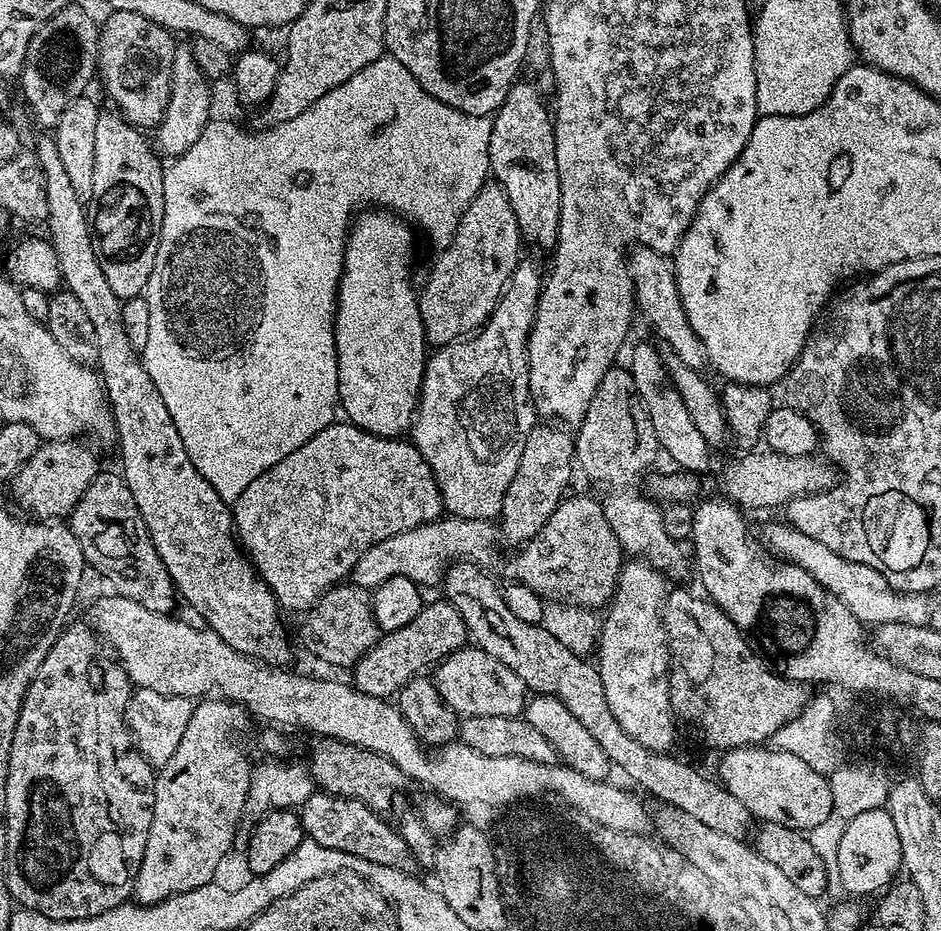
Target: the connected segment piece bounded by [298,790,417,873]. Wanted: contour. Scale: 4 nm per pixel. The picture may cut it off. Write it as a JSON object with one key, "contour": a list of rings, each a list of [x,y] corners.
{"contour":[[[316,790],[300,805],[298,815],[305,837],[318,842],[318,846],[342,850],[342,854],[354,854],[378,866],[390,866],[395,872],[411,873],[417,867],[412,847],[402,838],[399,827],[392,825],[391,828],[381,813],[375,812],[361,800],[349,796],[329,796],[326,792]]]}

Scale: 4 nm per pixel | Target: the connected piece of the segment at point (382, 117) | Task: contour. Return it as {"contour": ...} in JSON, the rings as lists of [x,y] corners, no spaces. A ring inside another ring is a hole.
{"contour":[[[385,54],[370,62],[370,66],[358,70],[358,74],[342,82],[342,86],[334,86],[334,90],[322,94],[322,98],[303,108],[294,118],[265,127],[265,132],[243,132],[228,120],[216,119],[209,119],[202,134],[198,134],[198,142],[175,157],[164,170],[164,209],[158,250],[154,254],[154,270],[150,270],[150,278],[142,293],[146,310],[150,312],[150,332],[142,350],[142,359],[146,374],[150,374],[150,382],[158,386],[158,394],[162,394],[166,410],[170,410],[172,424],[186,446],[186,454],[190,454],[190,462],[225,502],[235,502],[242,490],[258,478],[258,474],[282,462],[286,454],[294,454],[298,446],[310,442],[314,434],[326,430],[337,419],[340,395],[334,342],[336,292],[340,289],[340,271],[344,269],[344,242],[350,231],[350,217],[365,206],[379,206],[399,214],[417,229],[420,227],[428,235],[433,249],[446,247],[478,190],[489,183],[492,116],[471,116],[446,106],[430,95],[417,82],[414,74],[402,66],[402,62]]]}

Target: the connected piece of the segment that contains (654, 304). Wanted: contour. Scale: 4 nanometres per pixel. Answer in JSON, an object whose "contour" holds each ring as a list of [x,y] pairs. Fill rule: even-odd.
{"contour":[[[636,246],[627,253],[628,272],[631,274],[633,291],[636,293],[636,306],[639,315],[644,315],[652,323],[653,328],[663,343],[668,344],[686,366],[703,369],[706,364],[706,353],[698,334],[694,334],[694,326],[690,326],[690,318],[686,318],[686,310],[682,306],[682,298],[678,294],[678,282],[673,261],[665,253],[656,252],[652,248]]]}

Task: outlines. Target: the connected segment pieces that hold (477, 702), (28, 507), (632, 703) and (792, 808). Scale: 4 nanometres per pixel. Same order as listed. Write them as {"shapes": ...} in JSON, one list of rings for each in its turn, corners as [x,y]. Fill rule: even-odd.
{"shapes":[[[[465,646],[459,652],[452,652],[435,665],[434,672],[438,694],[457,717],[520,716],[526,707],[526,689],[522,678],[518,678],[510,666],[502,666],[498,658],[490,658],[490,654],[481,648]]],[[[79,439],[44,440],[40,448],[30,454],[30,458],[10,481],[11,499],[14,504],[16,499],[21,513],[27,514],[36,522],[56,522],[71,517],[74,506],[82,494],[86,494],[90,482],[94,482],[98,474],[96,456],[84,444],[87,443]]],[[[625,559],[616,591],[602,616],[598,667],[606,689],[606,702],[610,702],[614,718],[618,718],[618,726],[622,726],[630,738],[642,742],[642,746],[671,753],[678,721],[672,715],[668,689],[670,632],[664,629],[664,603],[670,600],[667,582],[665,573],[646,561]]],[[[775,746],[730,748],[721,756],[724,757],[720,760],[719,783],[734,794],[757,821],[807,830],[830,816],[832,791],[828,776],[810,770],[802,758],[794,758],[794,754]]]]}

